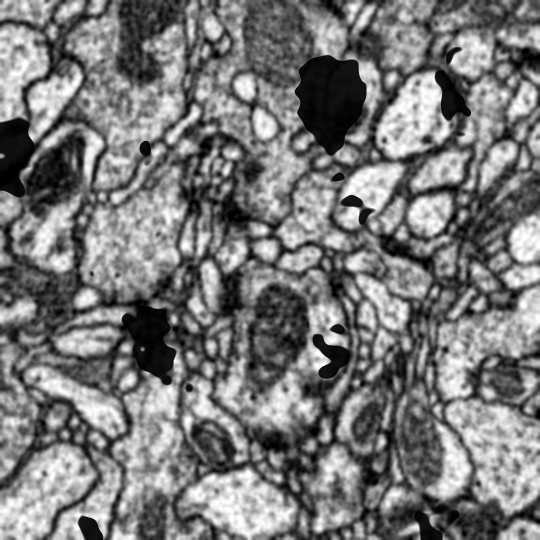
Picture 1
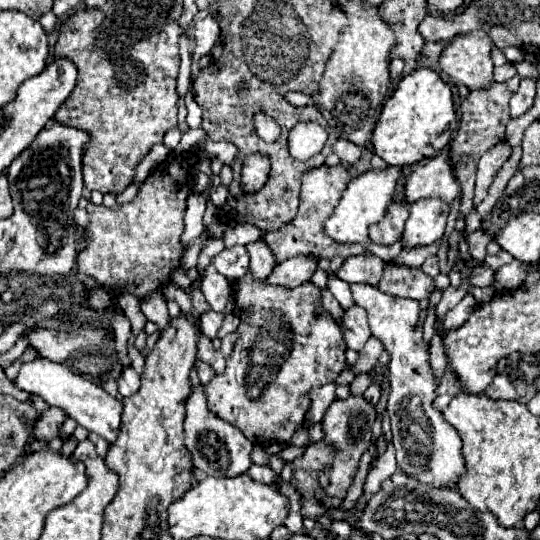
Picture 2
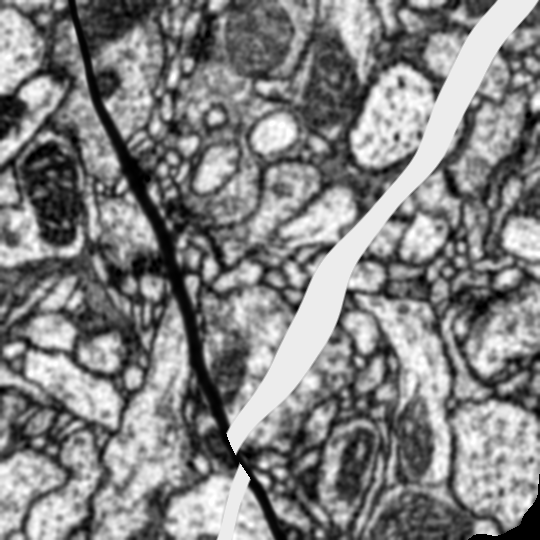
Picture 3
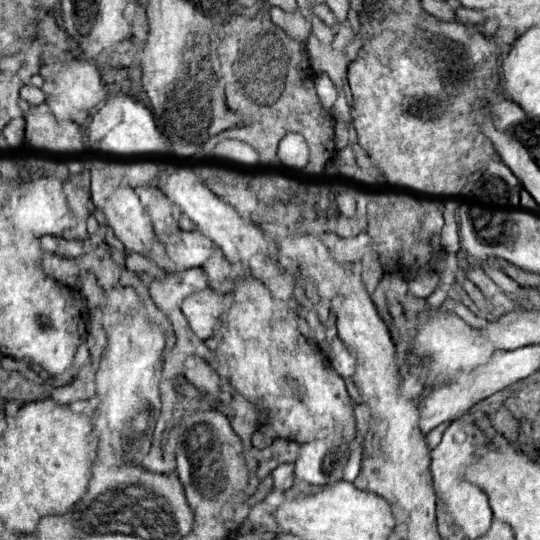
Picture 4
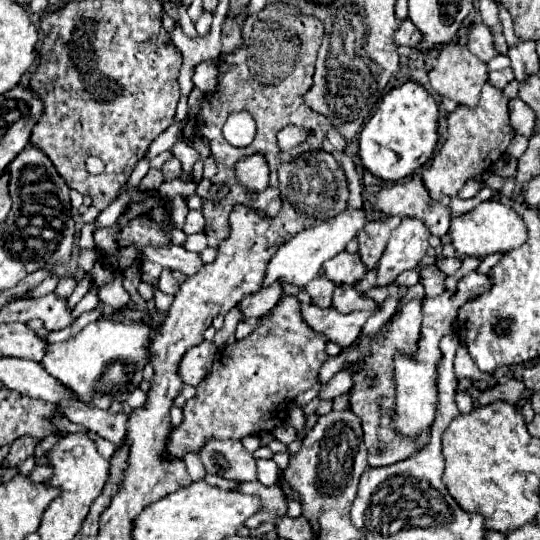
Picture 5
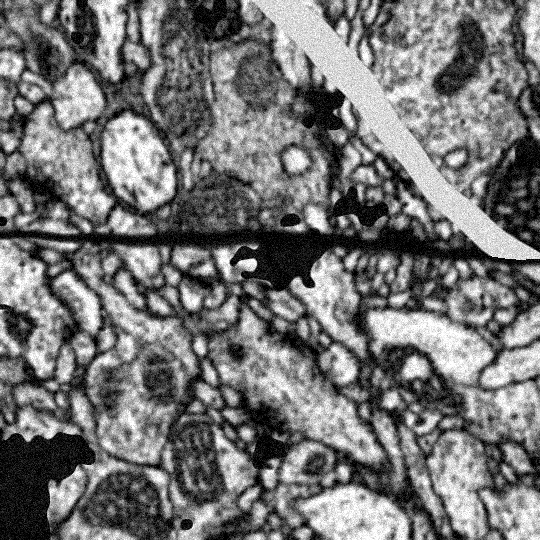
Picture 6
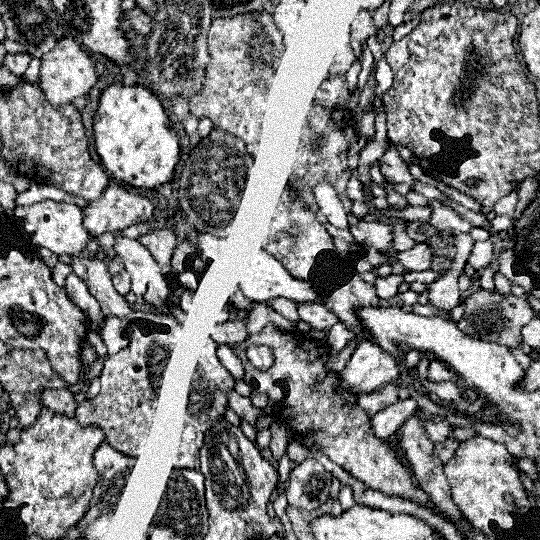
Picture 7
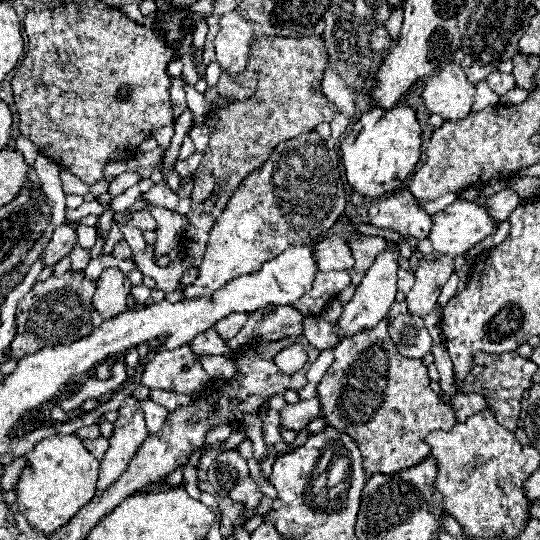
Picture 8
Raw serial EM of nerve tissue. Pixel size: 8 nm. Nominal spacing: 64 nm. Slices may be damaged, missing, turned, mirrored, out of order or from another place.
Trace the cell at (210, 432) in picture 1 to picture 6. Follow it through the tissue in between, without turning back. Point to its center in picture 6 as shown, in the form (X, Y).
(305, 463)

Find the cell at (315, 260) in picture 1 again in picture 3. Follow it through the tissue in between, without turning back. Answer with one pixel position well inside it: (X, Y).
(249, 273)

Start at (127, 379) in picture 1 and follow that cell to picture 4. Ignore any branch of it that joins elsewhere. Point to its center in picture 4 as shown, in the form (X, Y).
(410, 388)

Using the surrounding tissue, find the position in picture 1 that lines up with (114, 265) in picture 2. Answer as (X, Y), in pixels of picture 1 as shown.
(112, 269)

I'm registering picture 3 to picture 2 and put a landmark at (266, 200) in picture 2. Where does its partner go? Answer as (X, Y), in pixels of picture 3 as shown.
(225, 196)

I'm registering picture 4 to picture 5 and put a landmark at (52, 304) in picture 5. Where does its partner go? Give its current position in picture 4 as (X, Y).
(490, 292)

